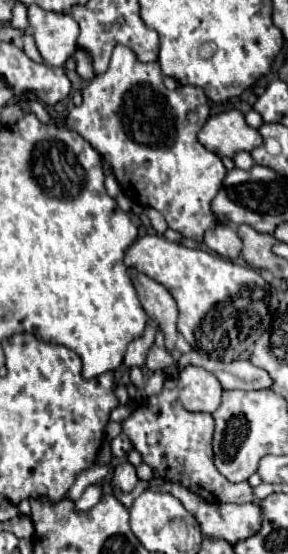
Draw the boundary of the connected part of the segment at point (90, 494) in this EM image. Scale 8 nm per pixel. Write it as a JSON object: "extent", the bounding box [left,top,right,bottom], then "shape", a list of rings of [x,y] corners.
{"extent":[75,486,101,512],"shape":[[[89,486],[83,492],[83,496],[75,502],[75,510],[77,512],[87,512],[87,510],[91,510],[99,502],[99,498],[101,498],[101,488],[99,486]]]}

